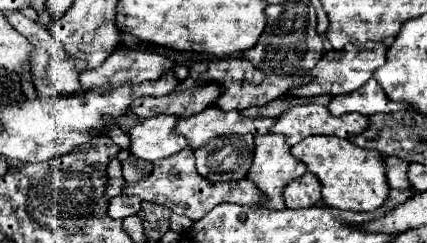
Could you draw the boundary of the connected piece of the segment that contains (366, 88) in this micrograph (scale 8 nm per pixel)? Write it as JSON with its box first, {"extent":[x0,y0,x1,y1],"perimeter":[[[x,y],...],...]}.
{"extent":[327,78,409,116],"perimeter":[[[369,78],[361,88],[357,88],[351,94],[333,96],[327,106],[331,116],[343,116],[347,112],[371,116],[379,112],[397,112],[397,110],[407,110],[407,108],[409,108],[407,104],[391,102],[385,96],[385,92],[381,92],[381,84],[377,84],[375,78]]]}

